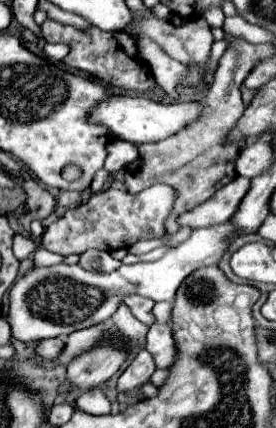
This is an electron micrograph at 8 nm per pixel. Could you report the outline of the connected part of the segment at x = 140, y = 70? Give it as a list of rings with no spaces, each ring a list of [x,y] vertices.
[[[45,20],[43,36],[47,42],[61,42],[71,48],[69,54],[63,58],[65,66],[87,72],[87,74],[103,80],[111,88],[119,88],[125,92],[139,92],[139,94],[157,88],[157,82],[155,82],[149,66],[139,56],[135,38],[131,34],[127,34],[125,30],[103,32],[97,26],[89,26],[87,30],[79,30],[75,26],[67,26],[67,24],[61,24],[55,20]]]

